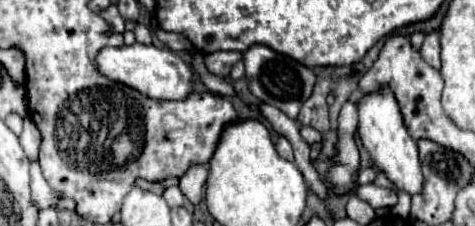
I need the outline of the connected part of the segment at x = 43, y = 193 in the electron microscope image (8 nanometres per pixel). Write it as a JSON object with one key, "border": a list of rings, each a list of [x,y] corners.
{"border":[[[38,161],[32,162],[30,167],[30,189],[32,189],[32,203],[38,209],[54,207],[54,203],[60,201],[60,197],[54,195],[54,191],[50,191],[50,185],[44,181]]]}

